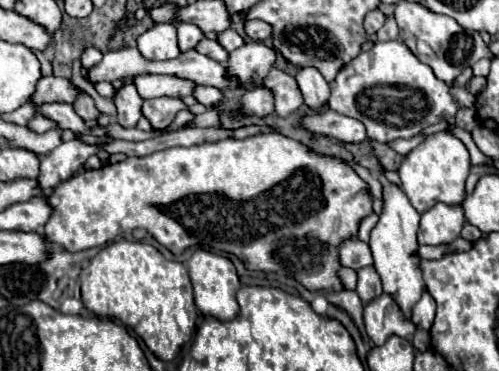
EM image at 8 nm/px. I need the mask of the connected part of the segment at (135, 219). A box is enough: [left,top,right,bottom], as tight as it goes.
[44,134,372,290]

